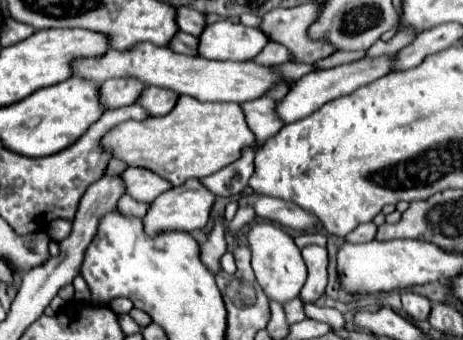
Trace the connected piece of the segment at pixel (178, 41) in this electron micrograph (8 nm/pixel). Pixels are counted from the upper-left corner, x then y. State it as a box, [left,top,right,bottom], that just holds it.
[168,32,198,56]

